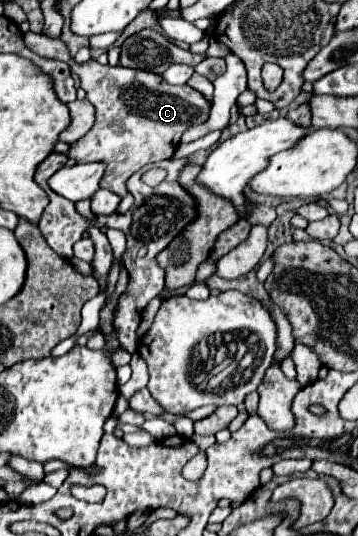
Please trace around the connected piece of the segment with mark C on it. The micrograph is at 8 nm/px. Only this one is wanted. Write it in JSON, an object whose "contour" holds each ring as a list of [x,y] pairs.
{"contour":[[[34,31],[24,33],[24,43],[28,49],[32,49],[42,57],[66,61],[72,73],[80,77],[82,89],[86,91],[88,101],[96,109],[96,123],[82,139],[70,145],[68,157],[72,157],[76,163],[94,163],[94,161],[104,163],[106,173],[100,181],[100,187],[120,197],[128,195],[126,181],[132,173],[136,173],[142,165],[170,159],[186,127],[200,125],[208,119],[210,103],[188,85],[172,87],[156,73],[128,69],[120,65],[118,67],[100,65],[98,61],[92,61],[92,59],[84,65],[78,65],[70,59],[68,47],[60,39],[50,39]]]}

